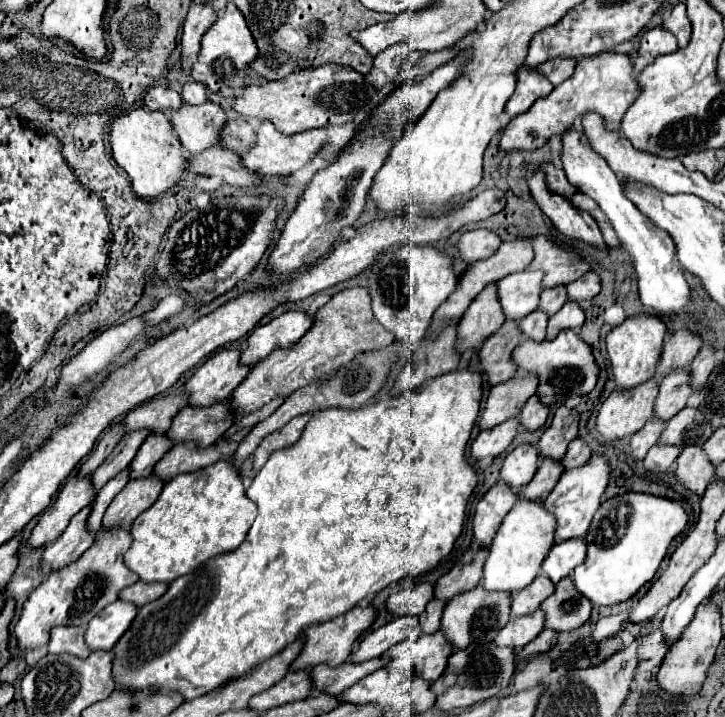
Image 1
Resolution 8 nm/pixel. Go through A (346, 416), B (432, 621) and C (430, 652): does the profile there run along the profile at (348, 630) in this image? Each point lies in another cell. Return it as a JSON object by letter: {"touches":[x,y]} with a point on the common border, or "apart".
{"A":{"touches":[328,620]},"B":"apart","C":"apart"}

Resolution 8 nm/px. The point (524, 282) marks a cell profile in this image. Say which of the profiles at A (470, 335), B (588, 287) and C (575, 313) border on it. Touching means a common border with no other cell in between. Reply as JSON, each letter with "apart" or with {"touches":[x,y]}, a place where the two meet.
{"A":{"touches":[499,301]},"B":"apart","C":"apart"}

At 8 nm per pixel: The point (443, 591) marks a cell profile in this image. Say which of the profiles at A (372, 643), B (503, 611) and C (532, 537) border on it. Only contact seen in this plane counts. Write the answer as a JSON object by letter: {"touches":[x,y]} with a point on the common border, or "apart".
{"A":"apart","B":{"touches":[464,591]},"C":{"touches":[483,564]}}

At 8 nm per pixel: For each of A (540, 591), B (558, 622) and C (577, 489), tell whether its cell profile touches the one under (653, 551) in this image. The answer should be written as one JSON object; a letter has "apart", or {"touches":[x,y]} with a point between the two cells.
{"A":"apart","B":{"touches":[580,591]},"C":{"touches":[593,516]}}

